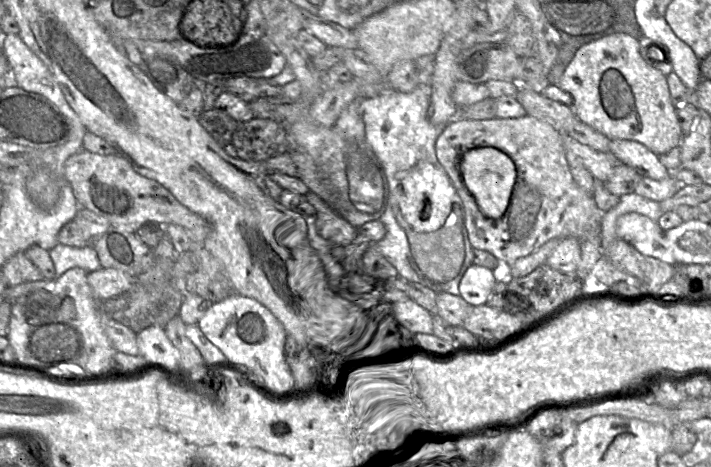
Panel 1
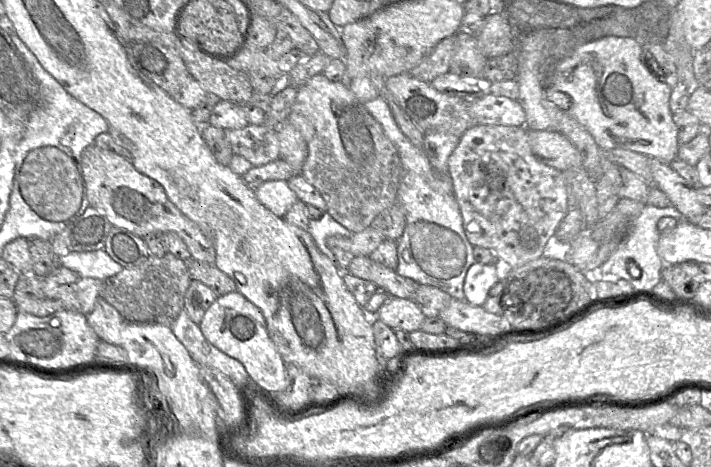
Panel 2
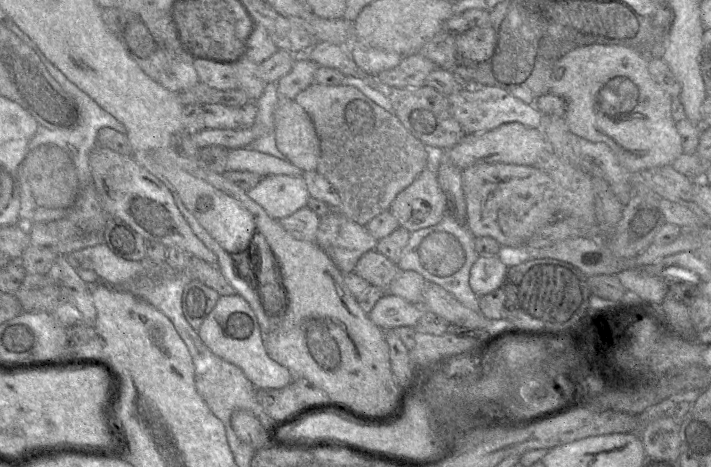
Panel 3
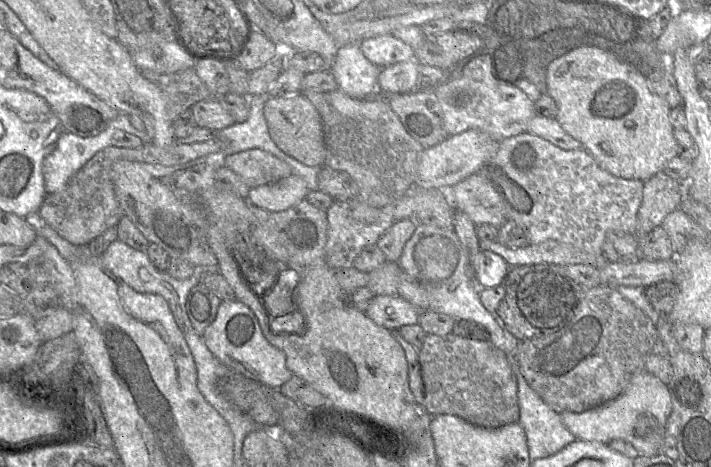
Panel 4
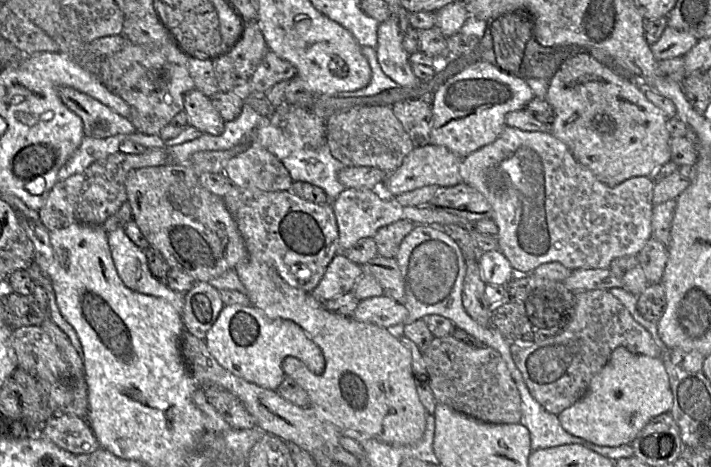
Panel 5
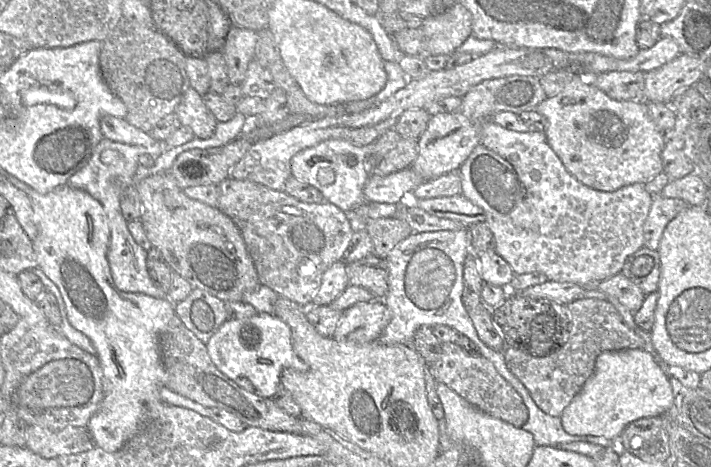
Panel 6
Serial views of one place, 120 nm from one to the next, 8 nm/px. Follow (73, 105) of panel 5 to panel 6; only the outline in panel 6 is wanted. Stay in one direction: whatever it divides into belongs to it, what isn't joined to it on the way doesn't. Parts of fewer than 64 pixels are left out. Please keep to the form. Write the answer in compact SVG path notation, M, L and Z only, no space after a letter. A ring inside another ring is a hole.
M104 115L99 123L103 137L115 142L141 146L150 146L157 142L150 133L143 132L122 118Z

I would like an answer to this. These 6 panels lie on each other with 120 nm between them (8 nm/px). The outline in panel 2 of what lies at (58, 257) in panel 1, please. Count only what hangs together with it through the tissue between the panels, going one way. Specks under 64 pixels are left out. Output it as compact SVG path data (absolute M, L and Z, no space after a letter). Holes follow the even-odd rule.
M104 248L94 251L69 252L60 257L59 265L77 272L81 277L105 280L124 268Z

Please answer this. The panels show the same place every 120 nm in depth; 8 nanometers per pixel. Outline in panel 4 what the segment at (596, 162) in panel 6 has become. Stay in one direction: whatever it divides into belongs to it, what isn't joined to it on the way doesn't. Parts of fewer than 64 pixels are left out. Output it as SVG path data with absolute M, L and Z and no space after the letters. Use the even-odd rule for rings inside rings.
M581 45L549 64L547 86L547 94L556 101L558 106L556 119L559 124L567 133L580 141L583 144L584 149L590 153L597 164L610 174L624 179L645 181L652 176L661 173L668 162L677 155L678 146L674 136L674 128L669 121L669 112L671 108L668 103L649 89L647 79L641 72L631 64L621 60L614 53L599 47Z

